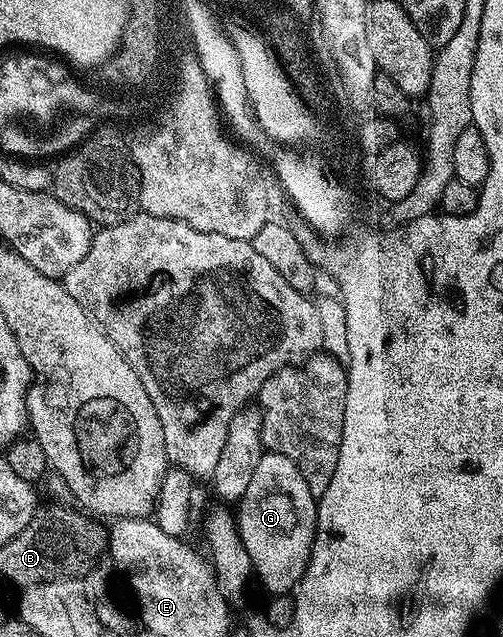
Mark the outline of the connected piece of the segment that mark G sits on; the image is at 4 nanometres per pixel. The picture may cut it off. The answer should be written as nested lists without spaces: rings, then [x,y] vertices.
[[[262,454],[251,484],[247,484],[247,492],[236,507],[235,519],[256,577],[261,577],[270,595],[288,595],[305,575],[317,531],[317,503],[307,480],[303,480],[303,472],[287,456]]]

